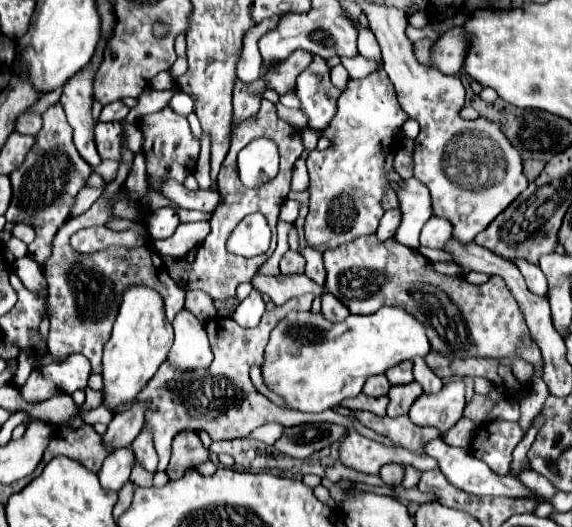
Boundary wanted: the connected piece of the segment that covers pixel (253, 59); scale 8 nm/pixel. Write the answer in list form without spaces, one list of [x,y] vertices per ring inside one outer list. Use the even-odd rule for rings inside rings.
[[[266,19],[266,23],[260,23],[260,25],[254,26],[254,29],[247,31],[240,61],[236,67],[236,75],[244,83],[252,83],[262,75],[262,59],[260,59],[258,41],[268,29],[272,29],[276,25],[278,25],[278,19]]]

